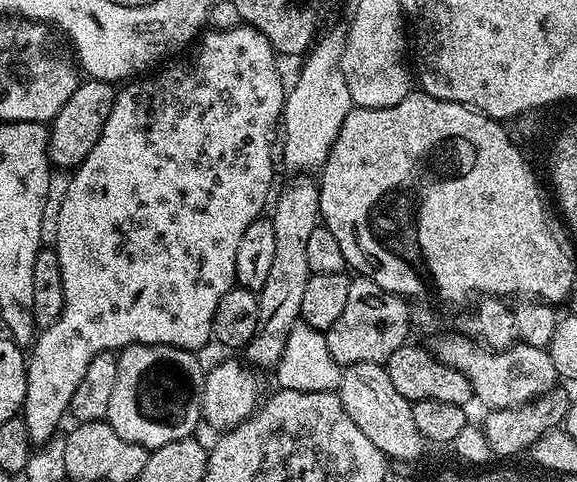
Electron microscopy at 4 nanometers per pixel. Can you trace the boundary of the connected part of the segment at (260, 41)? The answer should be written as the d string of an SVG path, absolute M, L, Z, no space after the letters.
M241 26L230 30L208 30L199 37L195 48L196 53L193 54L192 60L186 61L185 64L169 63L164 66L169 68L161 67L143 78L133 79L117 91L110 118L106 118L106 126L102 126L102 134L98 134L94 150L90 150L80 167L71 173L72 181L69 182L68 189L60 200L60 209L56 212L56 244L54 243L58 266L62 270L62 314L58 322L43 329L35 337L26 358L28 381L22 419L33 445L45 445L60 432L60 423L63 422L64 416L66 420L69 415L70 398L74 398L78 382L82 382L87 368L90 367L90 361L96 355L123 350L132 344L169 344L175 348L197 350L196 348L212 340L214 309L222 299L222 294L226 294L226 290L236 284L238 242L242 242L246 226L261 219L263 212L260 211L263 210L264 203L265 208L269 203L268 191L272 188L272 143L275 140L277 143L278 140L278 125L282 120L286 99L286 83L284 84L283 78L280 77L280 68L276 65L278 53L257 28Z

